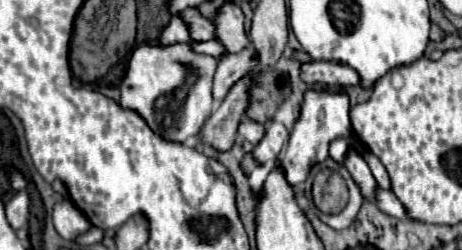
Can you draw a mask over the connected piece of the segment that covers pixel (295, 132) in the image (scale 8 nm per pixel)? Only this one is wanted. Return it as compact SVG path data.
M308 91L304 95L302 113L296 125L292 127L292 135L278 157L278 167L282 167L286 181L296 187L306 181L310 169L316 163L322 163L328 157L328 145L338 137L350 137L350 117L348 117L348 97L342 93L318 93Z

